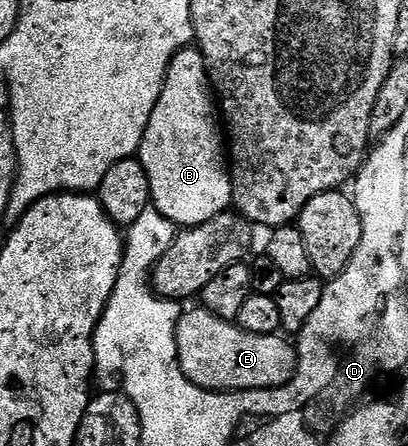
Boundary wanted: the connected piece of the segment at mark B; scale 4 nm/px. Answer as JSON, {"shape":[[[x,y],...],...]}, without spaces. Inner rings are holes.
{"shape":[[[197,48],[180,50],[170,61],[160,92],[160,100],[156,100],[156,108],[148,120],[148,128],[144,132],[136,157],[148,176],[153,209],[161,212],[168,220],[172,220],[175,227],[199,226],[212,220],[217,214],[225,214],[231,209],[234,189],[230,183],[228,158],[224,153],[224,134],[220,129],[216,94],[210,84],[210,74],[206,71],[206,57],[202,55],[201,50]]]}

